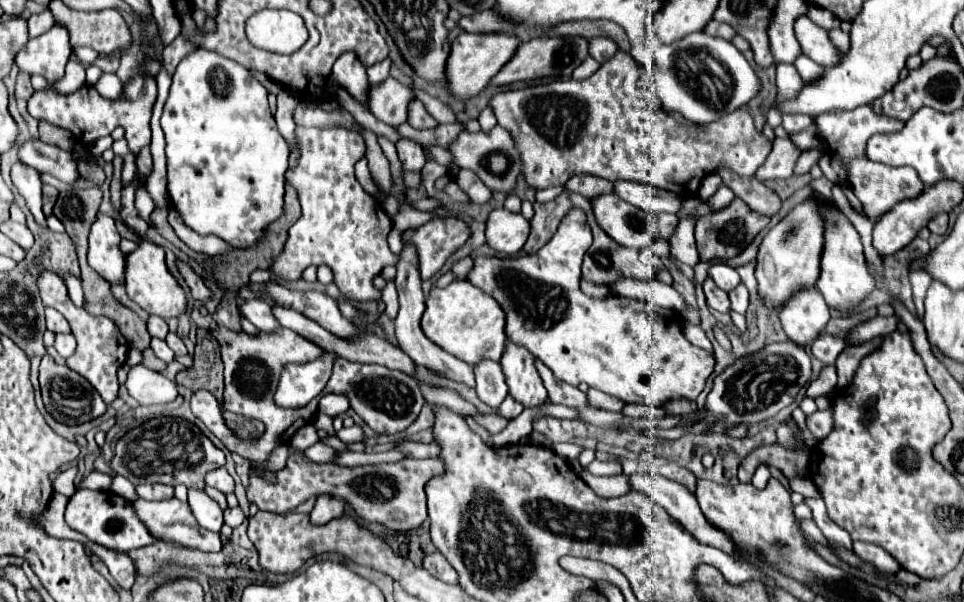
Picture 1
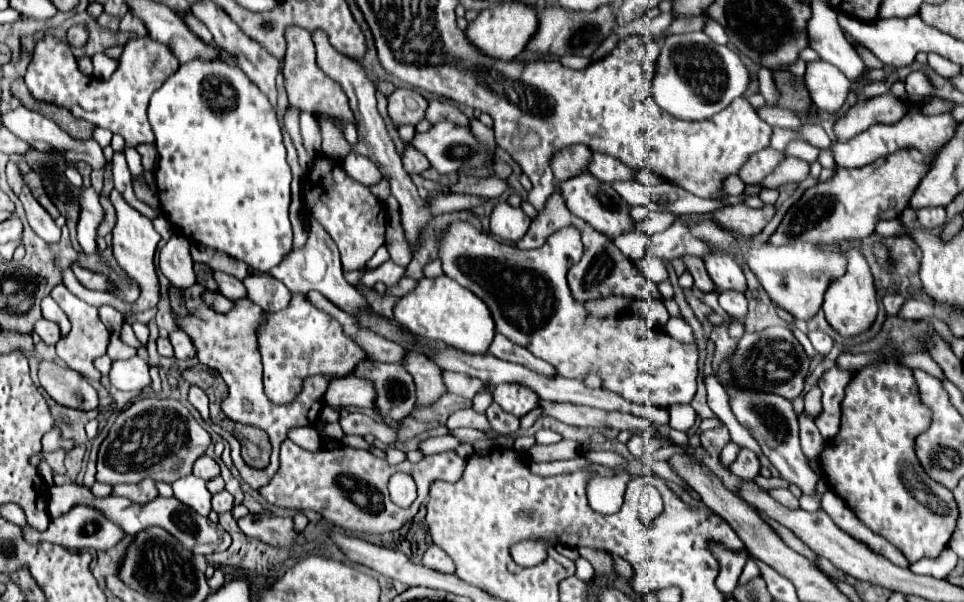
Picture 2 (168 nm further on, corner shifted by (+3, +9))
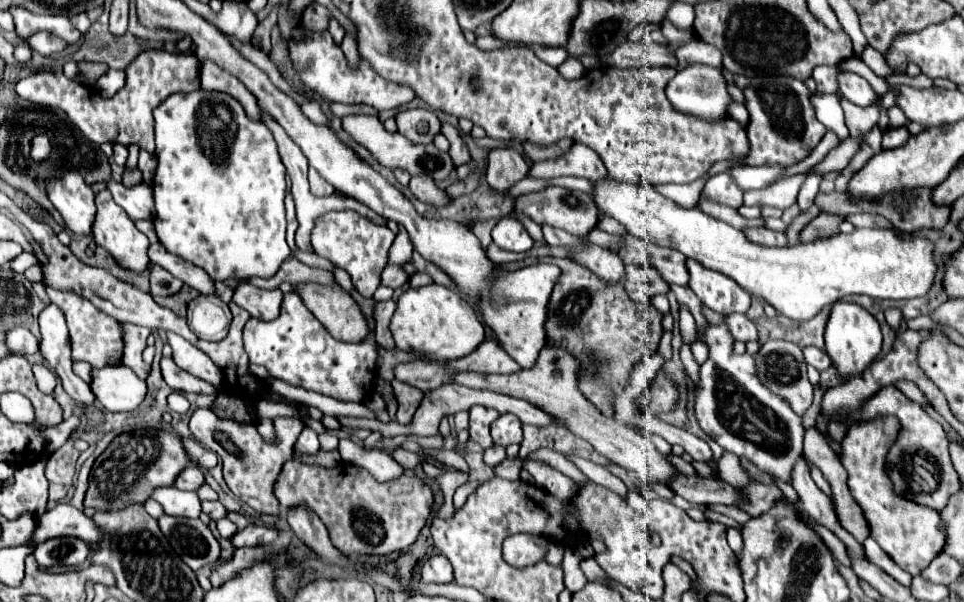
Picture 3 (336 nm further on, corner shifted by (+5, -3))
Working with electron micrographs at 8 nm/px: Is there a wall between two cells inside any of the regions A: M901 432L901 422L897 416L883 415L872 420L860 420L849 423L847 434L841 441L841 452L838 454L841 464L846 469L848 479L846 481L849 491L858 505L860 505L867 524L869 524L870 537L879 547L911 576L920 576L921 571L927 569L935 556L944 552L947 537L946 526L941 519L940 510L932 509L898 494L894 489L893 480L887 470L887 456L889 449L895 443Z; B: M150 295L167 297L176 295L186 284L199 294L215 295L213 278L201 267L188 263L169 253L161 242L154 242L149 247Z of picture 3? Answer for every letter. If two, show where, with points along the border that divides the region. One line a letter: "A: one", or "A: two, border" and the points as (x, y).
A: one
B: two, border (151, 265), (154, 263), (162, 266), (184, 283)

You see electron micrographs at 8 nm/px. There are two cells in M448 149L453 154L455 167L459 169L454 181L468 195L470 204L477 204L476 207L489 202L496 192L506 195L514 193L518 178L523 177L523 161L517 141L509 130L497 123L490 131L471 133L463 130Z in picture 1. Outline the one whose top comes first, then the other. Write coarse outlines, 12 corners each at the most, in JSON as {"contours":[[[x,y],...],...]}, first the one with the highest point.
{"contours":[[[497,123],[463,130],[448,149],[494,194],[523,177],[517,141]],[[468,168],[458,170],[457,186],[479,207],[489,202],[491,192]]]}

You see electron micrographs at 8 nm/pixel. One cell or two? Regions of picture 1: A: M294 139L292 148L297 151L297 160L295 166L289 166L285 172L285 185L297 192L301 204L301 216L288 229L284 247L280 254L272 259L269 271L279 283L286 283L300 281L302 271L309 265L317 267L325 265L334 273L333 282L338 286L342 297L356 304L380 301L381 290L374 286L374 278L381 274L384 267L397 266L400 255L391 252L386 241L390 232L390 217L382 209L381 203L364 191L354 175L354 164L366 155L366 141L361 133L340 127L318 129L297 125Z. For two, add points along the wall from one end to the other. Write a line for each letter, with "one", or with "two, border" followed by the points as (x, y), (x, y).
A: one

